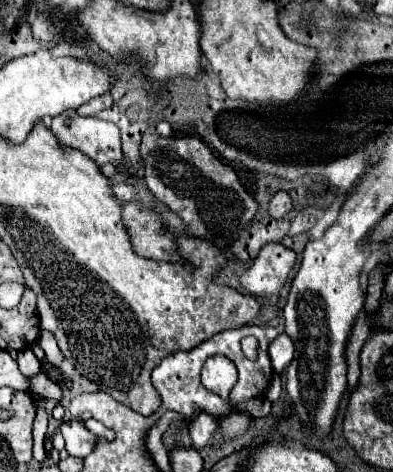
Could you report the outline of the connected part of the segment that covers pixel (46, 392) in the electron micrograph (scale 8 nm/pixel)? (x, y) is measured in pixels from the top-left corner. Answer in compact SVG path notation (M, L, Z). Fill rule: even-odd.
M44 372L28 378L28 382L30 382L30 390L32 390L36 396L46 398L46 400L54 400L54 402L60 402L62 390L60 390Z

